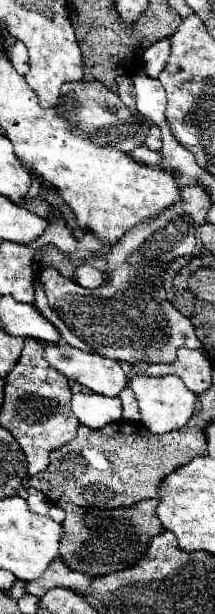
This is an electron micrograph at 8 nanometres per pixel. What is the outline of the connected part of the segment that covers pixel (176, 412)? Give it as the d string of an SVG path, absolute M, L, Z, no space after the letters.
M134 376L132 392L134 398L138 400L142 424L154 434L166 434L186 426L194 412L196 394L190 392L178 376Z

